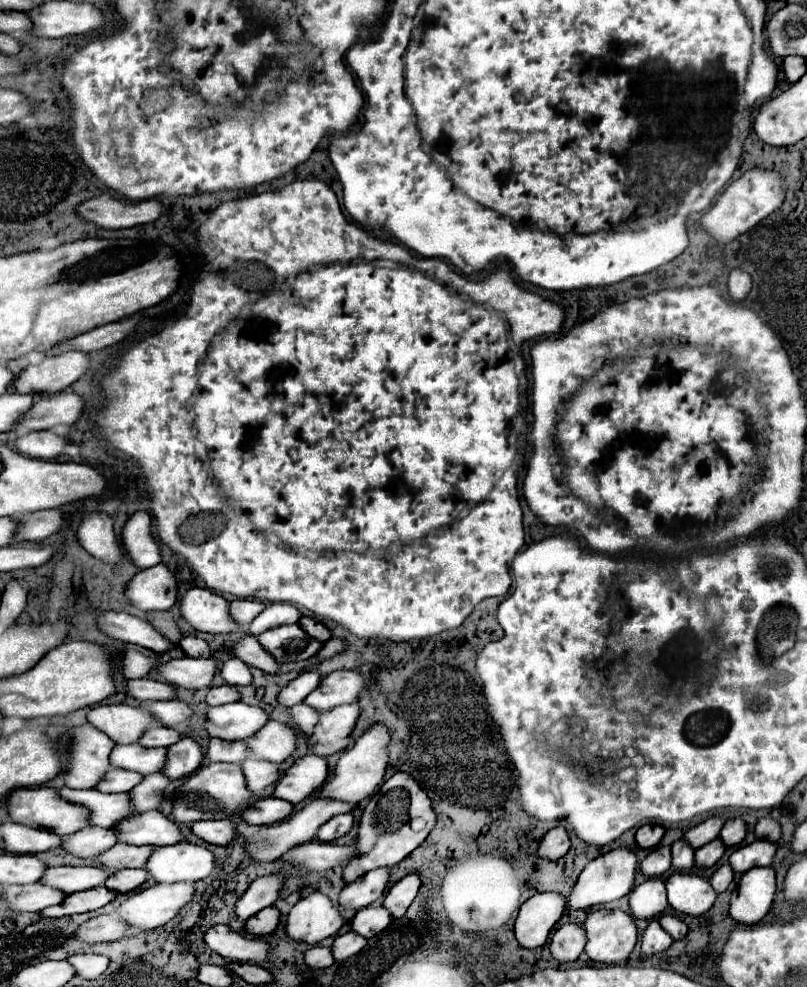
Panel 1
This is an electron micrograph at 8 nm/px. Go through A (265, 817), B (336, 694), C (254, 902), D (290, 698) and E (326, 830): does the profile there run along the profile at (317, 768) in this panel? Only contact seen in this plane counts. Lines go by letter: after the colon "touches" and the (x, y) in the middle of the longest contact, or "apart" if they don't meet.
A: touches (282, 798)
B: apart
C: apart
D: apart
E: apart

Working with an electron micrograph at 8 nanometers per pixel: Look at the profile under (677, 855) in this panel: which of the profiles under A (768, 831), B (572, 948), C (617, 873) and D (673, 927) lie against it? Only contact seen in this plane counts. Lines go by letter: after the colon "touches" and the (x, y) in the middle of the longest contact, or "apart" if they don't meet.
A: apart
B: apart
C: apart
D: apart

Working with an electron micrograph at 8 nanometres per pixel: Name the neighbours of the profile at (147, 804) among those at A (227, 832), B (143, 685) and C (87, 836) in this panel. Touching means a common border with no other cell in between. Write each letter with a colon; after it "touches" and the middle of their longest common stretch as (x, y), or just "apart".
A: apart
B: apart
C: apart

